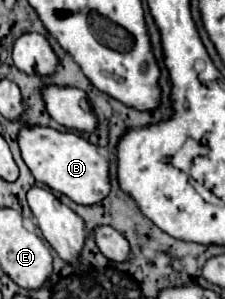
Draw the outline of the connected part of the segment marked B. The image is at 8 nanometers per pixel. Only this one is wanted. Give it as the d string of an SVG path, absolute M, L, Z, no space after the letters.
M23 128L19 132L21 156L29 170L33 172L37 182L47 184L51 190L57 190L69 196L73 202L81 206L93 206L103 202L111 192L109 178L109 162L103 158L95 144L73 132L57 132L53 128Z

